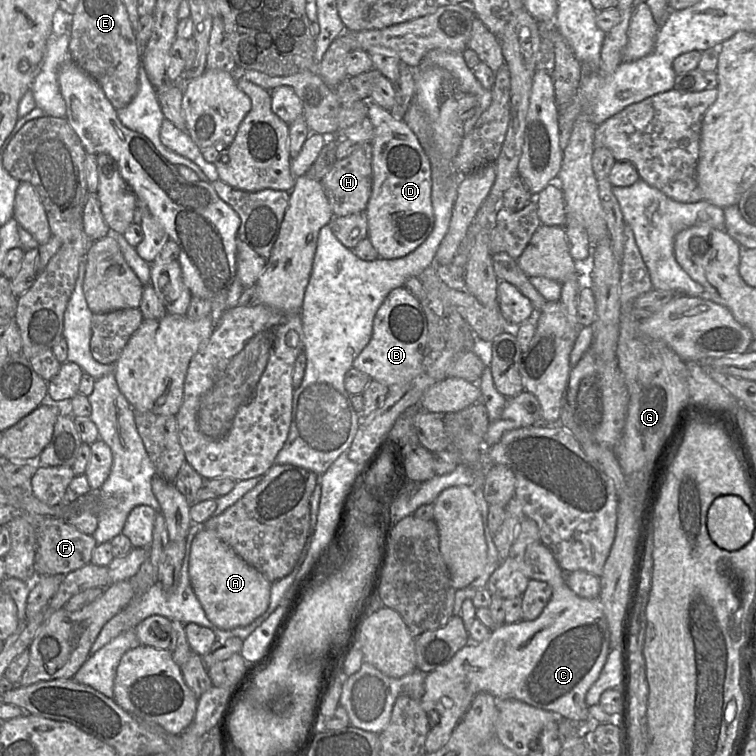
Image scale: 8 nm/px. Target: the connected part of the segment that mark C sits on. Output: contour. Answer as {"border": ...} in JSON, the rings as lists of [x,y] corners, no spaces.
{"border":[[[541,541],[530,544],[524,554],[525,574],[529,579],[544,581],[552,587],[552,596],[542,613],[534,620],[520,620],[514,623],[502,623],[491,630],[489,636],[482,642],[471,642],[460,649],[446,664],[437,667],[429,672],[425,678],[424,694],[420,699],[422,709],[425,711],[429,721],[429,731],[425,740],[425,748],[427,753],[433,753],[439,750],[449,739],[453,730],[460,722],[465,712],[470,707],[474,697],[480,692],[486,692],[494,696],[496,699],[516,699],[525,702],[533,707],[540,708],[552,712],[558,717],[568,718],[574,721],[587,721],[590,718],[588,706],[585,702],[587,691],[598,679],[610,651],[610,634],[608,624],[603,611],[600,598],[587,599],[576,595],[566,582],[566,573],[561,569],[550,549]]]}

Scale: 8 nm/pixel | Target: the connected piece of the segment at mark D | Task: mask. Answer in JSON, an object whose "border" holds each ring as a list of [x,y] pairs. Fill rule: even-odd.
{"border":[[[368,100],[367,117],[374,128],[372,139],[373,183],[365,210],[368,238],[380,258],[401,258],[420,246],[429,236],[434,226],[431,202],[431,165],[418,138],[402,119],[397,119],[391,111],[382,108],[371,100]]]}

